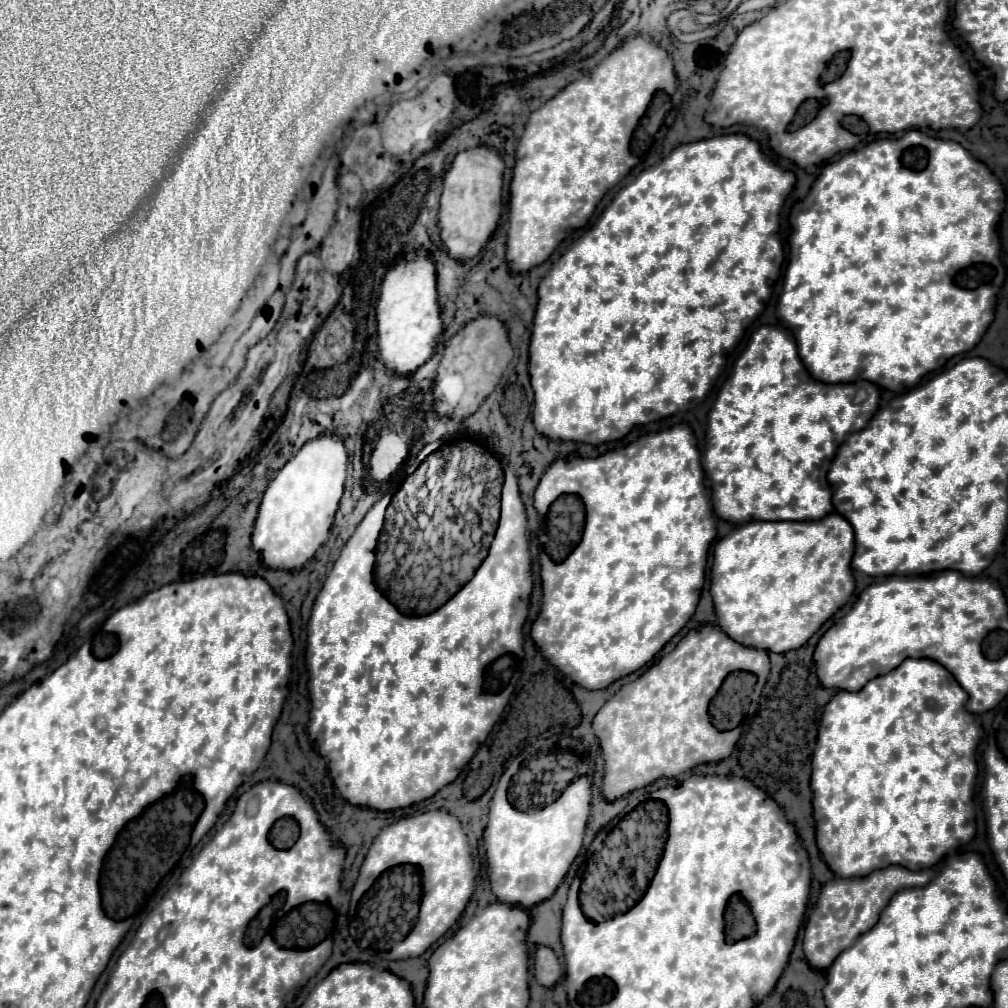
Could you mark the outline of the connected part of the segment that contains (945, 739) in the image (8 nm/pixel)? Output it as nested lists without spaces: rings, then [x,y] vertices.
[[[905,659],[897,669],[889,671],[887,675],[879,675],[871,679],[859,691],[837,691],[829,705],[825,707],[821,729],[817,737],[817,745],[813,751],[813,773],[811,773],[811,789],[813,789],[813,809],[815,809],[815,823],[817,823],[817,847],[827,861],[827,865],[839,877],[865,877],[875,869],[883,869],[887,865],[903,865],[911,871],[933,867],[938,864],[950,851],[959,849],[970,842],[976,834],[977,805],[974,799],[976,777],[978,777],[977,761],[981,754],[977,754],[977,747],[983,739],[983,730],[977,717],[965,709],[967,693],[955,681],[955,677],[937,661],[931,659]]]

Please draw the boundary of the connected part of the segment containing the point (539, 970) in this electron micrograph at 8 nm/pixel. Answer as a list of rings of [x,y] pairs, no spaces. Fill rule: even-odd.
[[[537,947],[535,951],[535,977],[541,985],[553,987],[561,979],[561,965],[551,947]]]

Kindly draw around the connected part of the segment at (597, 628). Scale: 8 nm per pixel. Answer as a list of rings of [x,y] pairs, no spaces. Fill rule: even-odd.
[[[676,425],[599,457],[559,457],[537,485],[535,509],[543,517],[545,531],[539,541],[547,541],[547,551],[541,559],[541,617],[531,625],[531,637],[545,659],[571,681],[587,689],[603,689],[651,661],[691,619],[699,603],[707,551],[717,529],[695,433],[689,425]]]

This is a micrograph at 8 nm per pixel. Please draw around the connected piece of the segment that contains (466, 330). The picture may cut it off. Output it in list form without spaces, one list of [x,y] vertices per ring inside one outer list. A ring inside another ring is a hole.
[[[479,315],[469,321],[445,347],[445,355],[439,363],[435,377],[435,411],[443,417],[463,419],[477,411],[477,407],[487,399],[487,395],[499,383],[503,371],[513,359],[513,347],[509,343],[507,329],[499,317]]]

